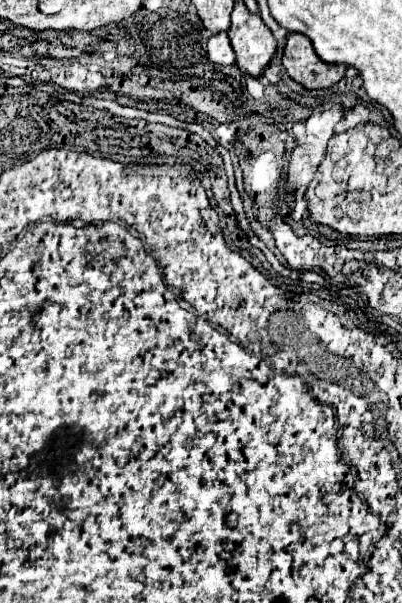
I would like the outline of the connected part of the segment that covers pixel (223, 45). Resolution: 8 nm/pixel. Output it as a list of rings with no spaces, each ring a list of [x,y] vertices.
[[[227,32],[215,34],[215,36],[209,38],[209,42],[207,42],[207,58],[213,64],[223,64],[223,66],[229,66],[229,64],[235,62],[235,54],[231,50]]]

